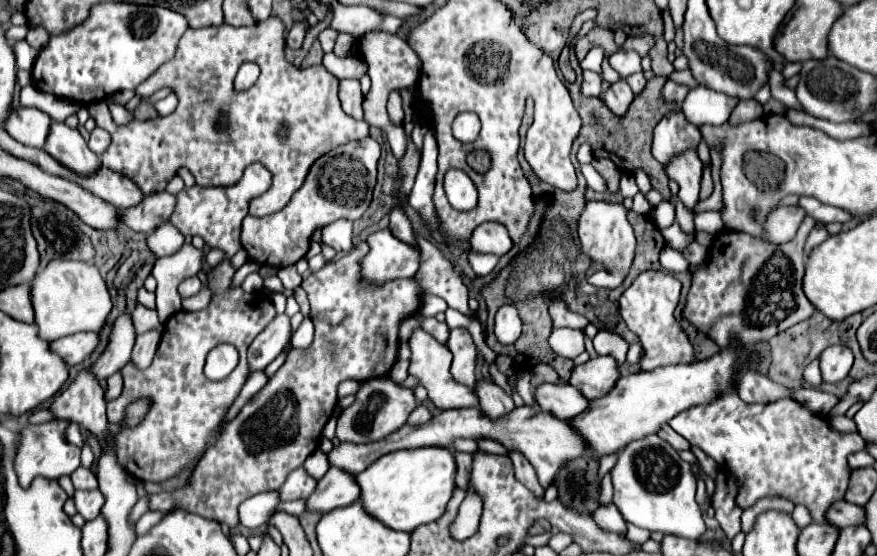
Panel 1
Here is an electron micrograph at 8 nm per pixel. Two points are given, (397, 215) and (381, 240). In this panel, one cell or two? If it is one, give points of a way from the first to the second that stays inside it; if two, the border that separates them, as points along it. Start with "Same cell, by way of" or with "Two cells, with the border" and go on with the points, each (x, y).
Two cells, with the border (386, 225), (388, 229), (391, 231), (391, 234), (395, 236), (395, 238), (398, 238), (403, 242), (409, 243), (416, 249), (420, 249)

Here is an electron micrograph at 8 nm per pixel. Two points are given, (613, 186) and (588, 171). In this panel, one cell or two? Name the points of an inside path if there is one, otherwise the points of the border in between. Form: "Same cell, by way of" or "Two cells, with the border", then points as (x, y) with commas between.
Two cells, with the border (592, 165), (607, 181), (609, 192)

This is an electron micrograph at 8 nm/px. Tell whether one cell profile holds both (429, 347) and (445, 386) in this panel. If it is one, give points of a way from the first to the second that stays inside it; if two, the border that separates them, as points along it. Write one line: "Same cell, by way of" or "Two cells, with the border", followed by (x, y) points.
Same cell, by way of (436, 369)

